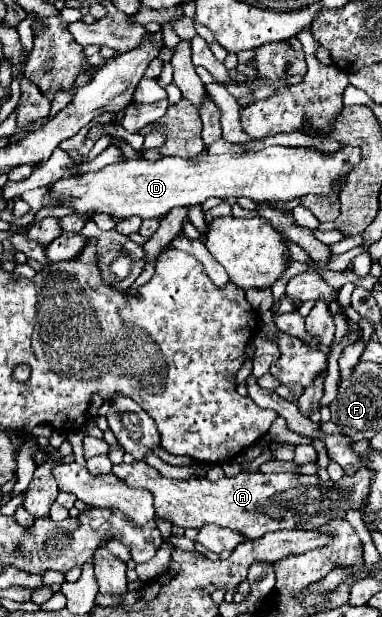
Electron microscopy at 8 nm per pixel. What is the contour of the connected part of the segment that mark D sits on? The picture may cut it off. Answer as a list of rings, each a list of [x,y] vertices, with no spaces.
[[[345,145],[335,153],[321,153],[317,149],[303,149],[303,147],[269,147],[259,153],[237,153],[237,155],[211,155],[207,151],[199,153],[195,159],[181,159],[181,157],[163,157],[159,161],[147,159],[125,159],[121,163],[107,165],[99,171],[85,173],[83,177],[67,177],[59,179],[53,189],[53,199],[63,197],[67,207],[75,207],[77,213],[97,211],[107,213],[113,217],[131,217],[137,215],[141,219],[157,219],[169,213],[173,207],[189,207],[195,203],[203,203],[209,197],[249,197],[255,203],[265,201],[289,201],[301,195],[325,195],[331,191],[331,183],[339,177],[345,179],[347,173],[361,161],[361,149]]]

